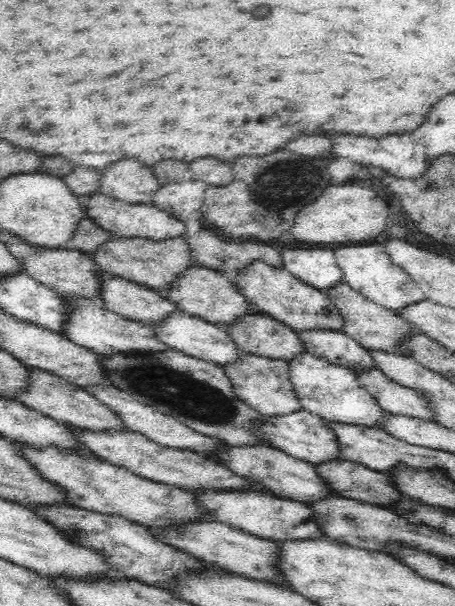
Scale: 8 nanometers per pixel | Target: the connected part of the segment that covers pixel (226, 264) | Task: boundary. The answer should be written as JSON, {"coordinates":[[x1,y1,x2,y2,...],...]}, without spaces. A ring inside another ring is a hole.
{"coordinates":[[185,226,180,237,189,245,189,250,195,261,195,265,215,270,220,274,235,276,237,269,243,269,247,263,254,260,263,261,273,267,283,266,280,251,278,251,275,243,247,242,245,240,225,241,220,239,212,230,205,227,201,227,201,229,192,236,187,236,186,233]]}

